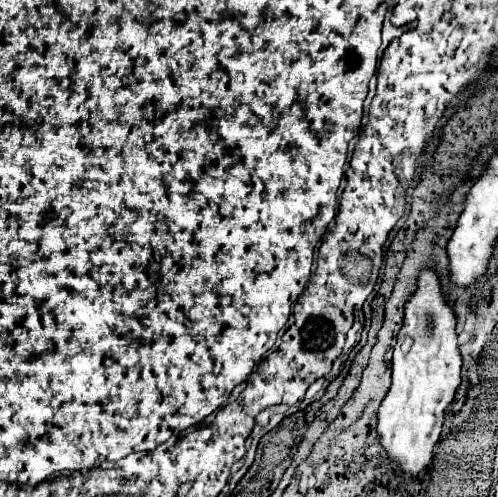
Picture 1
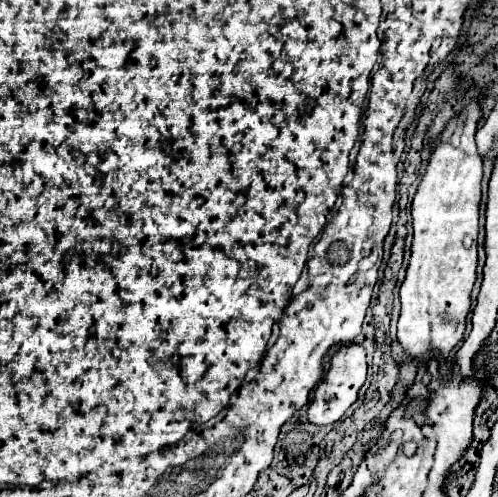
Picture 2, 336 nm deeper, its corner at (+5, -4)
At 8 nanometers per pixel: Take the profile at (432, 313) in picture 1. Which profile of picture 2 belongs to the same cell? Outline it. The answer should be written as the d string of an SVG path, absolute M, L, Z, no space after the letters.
M472 99L448 121L430 153L426 173L412 201L414 241L406 281L400 287L402 315L398 319L398 341L412 361L432 351L446 357L464 333L478 265L476 239L482 197L482 155L476 149L474 135L480 119L482 107L478 99Z

